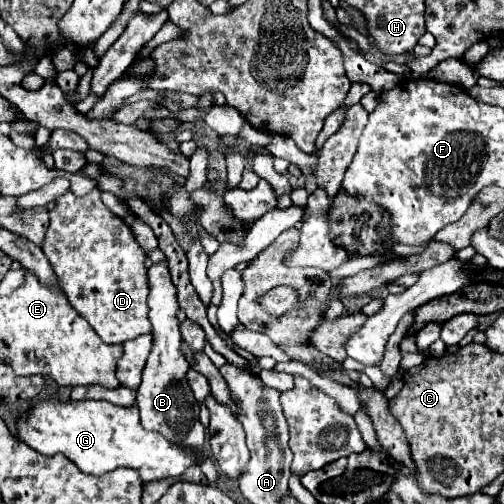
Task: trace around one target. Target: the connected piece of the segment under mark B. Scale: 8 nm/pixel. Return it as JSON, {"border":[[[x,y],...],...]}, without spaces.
{"border":[[[166,261],[148,267],[148,283],[150,283],[148,307],[150,307],[154,347],[142,371],[142,383],[136,395],[136,405],[140,409],[140,423],[148,431],[164,433],[170,441],[176,441],[178,445],[184,445],[188,449],[200,449],[204,447],[204,427],[198,419],[200,403],[196,401],[186,379],[190,365],[182,353],[182,333],[180,333],[180,321],[176,317],[180,305],[176,299],[176,287],[172,283]]]}

